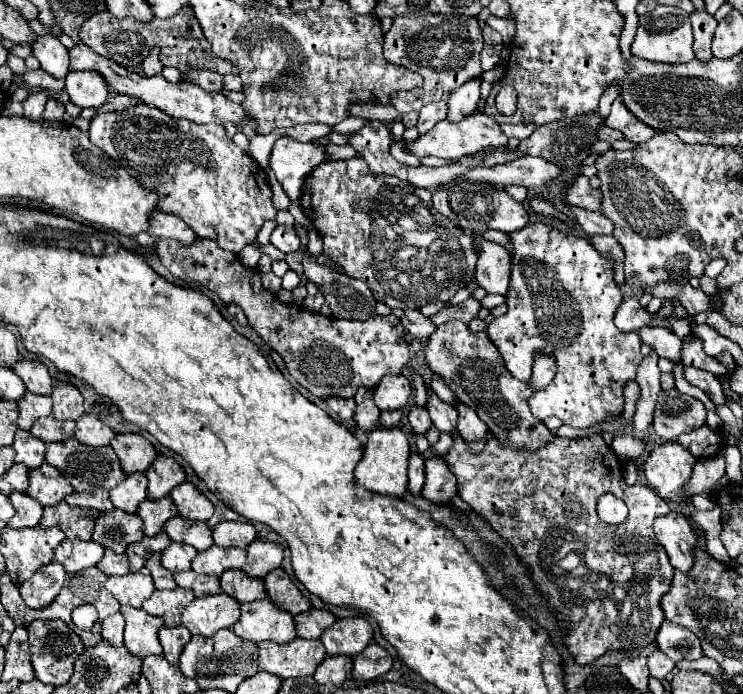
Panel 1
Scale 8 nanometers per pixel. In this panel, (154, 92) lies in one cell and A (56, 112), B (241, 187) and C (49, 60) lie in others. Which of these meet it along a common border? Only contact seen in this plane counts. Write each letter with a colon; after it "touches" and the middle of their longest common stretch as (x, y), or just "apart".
A: apart
B: touches (180, 118)
C: touches (68, 60)

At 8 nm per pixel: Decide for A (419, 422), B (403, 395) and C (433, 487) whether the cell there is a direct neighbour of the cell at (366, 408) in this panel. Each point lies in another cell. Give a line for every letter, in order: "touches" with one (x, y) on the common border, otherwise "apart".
A: apart
B: touches (373, 401)
C: apart

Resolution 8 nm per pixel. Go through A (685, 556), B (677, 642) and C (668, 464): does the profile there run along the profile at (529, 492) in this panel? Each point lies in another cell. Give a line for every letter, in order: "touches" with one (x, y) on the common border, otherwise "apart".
A: touches (657, 538)
B: touches (657, 631)
C: touches (657, 493)

